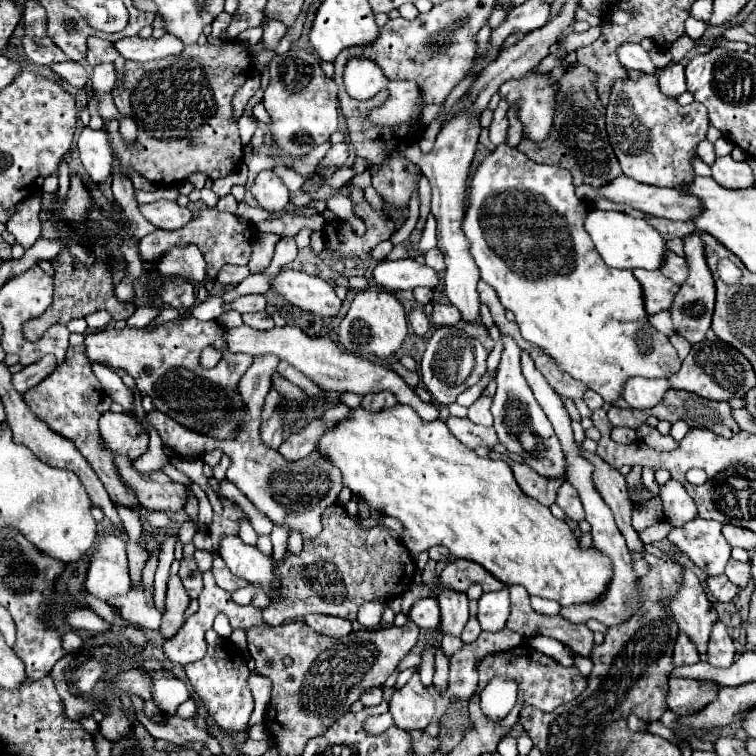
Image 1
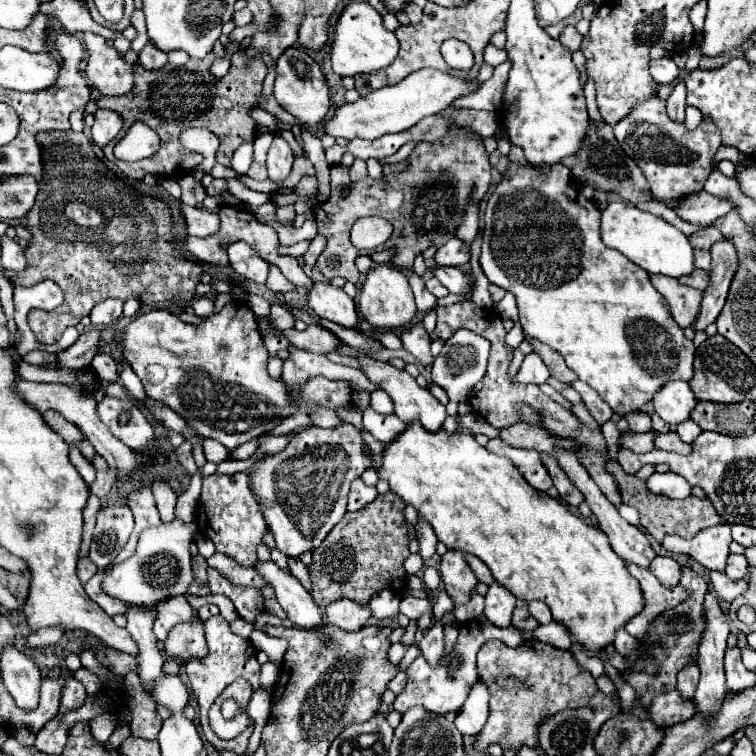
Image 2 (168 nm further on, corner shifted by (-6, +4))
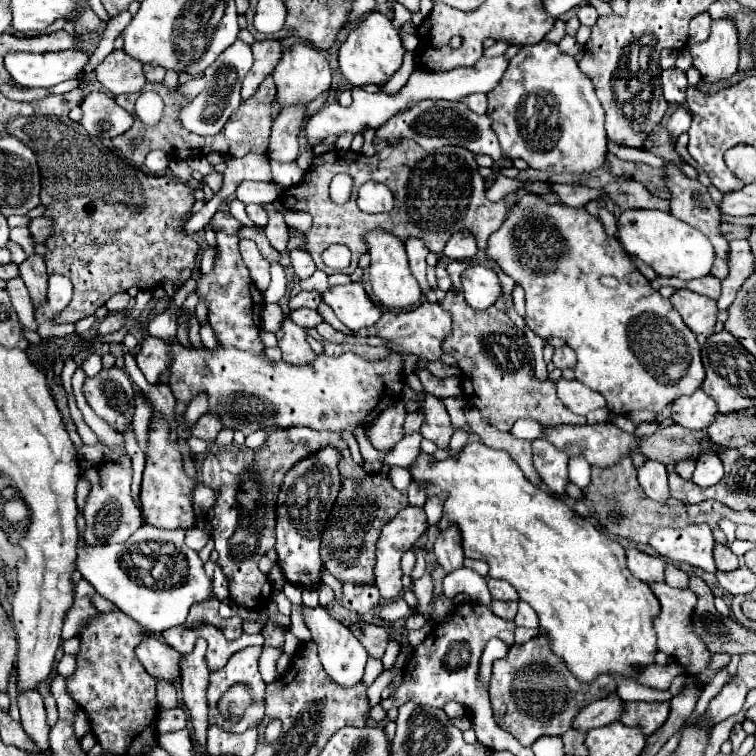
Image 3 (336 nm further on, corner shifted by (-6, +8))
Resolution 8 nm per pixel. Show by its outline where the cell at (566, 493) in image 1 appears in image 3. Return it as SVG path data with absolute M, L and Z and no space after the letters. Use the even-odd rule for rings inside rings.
M534 440L534 466L544 480L544 484L554 492L554 494L566 494L568 486L568 456L560 454L550 442L544 440Z

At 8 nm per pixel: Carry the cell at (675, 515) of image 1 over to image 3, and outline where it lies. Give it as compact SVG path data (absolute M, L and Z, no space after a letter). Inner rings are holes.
M646 460L644 466L638 470L638 482L648 498L656 502L668 502L670 488L668 488L668 472L666 466L658 460Z

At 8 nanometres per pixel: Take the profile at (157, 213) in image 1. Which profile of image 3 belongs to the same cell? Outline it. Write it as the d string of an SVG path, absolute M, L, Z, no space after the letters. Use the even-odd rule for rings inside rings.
M218 210L214 216L212 216L212 220L210 220L210 226L212 226L212 230L214 232L226 232L226 234L236 234L236 230L240 230L240 222L236 220L236 218L232 218L230 214L226 214L226 212L222 212L222 210Z

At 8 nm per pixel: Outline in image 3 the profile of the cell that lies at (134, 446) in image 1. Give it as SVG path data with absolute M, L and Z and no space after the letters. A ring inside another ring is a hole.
M120 368L102 370L94 378L86 378L82 388L90 408L118 432L124 432L134 416L134 384Z

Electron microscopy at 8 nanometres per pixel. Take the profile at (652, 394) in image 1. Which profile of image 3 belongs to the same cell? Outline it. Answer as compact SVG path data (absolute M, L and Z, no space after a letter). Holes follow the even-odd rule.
M700 388L690 396L680 396L670 404L672 420L690 430L704 430L708 422L718 414L716 402Z

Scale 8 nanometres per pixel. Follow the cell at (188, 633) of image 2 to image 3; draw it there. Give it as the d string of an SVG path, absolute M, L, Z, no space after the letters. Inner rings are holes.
M204 638L196 640L192 652L182 654L180 668L182 668L182 700L190 710L190 722L194 728L194 736L204 746L206 730L208 730L208 708L206 708L206 686L208 686L208 666L204 660L206 642Z

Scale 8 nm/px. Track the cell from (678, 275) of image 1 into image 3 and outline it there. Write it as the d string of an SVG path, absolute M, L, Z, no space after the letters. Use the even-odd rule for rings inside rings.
M712 274L704 276L704 278L694 278L690 282L682 282L680 286L688 288L688 290L694 290L698 294L704 294L708 298L714 298L714 300L720 296L720 280Z

